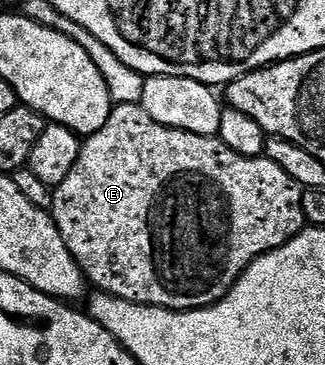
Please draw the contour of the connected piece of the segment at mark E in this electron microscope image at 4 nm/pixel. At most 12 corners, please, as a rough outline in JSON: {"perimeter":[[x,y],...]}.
{"perimeter":[[111,107],[54,189],[95,289],[189,310],[307,227],[265,155]]}

